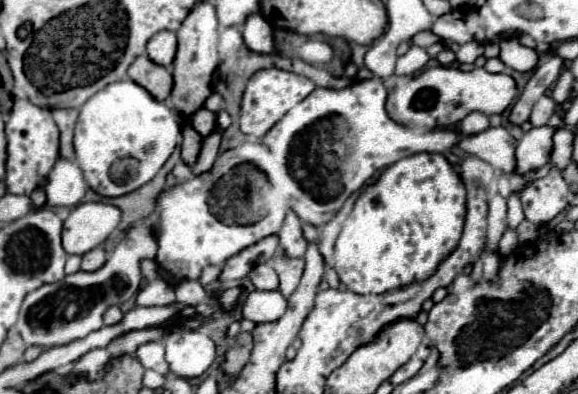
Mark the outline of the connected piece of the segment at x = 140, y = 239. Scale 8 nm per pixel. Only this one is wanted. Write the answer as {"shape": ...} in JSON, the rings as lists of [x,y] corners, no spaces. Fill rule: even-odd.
{"shape":[[[133,226],[121,238],[121,242],[115,248],[115,254],[105,262],[103,268],[95,272],[79,270],[75,274],[65,276],[59,282],[43,284],[41,288],[29,292],[23,300],[17,320],[17,332],[21,334],[23,342],[27,346],[51,348],[57,344],[67,344],[101,328],[105,308],[121,304],[137,294],[141,282],[139,262],[143,258],[155,258],[155,252],[157,252],[157,242],[153,236],[153,226],[151,228]]]}

